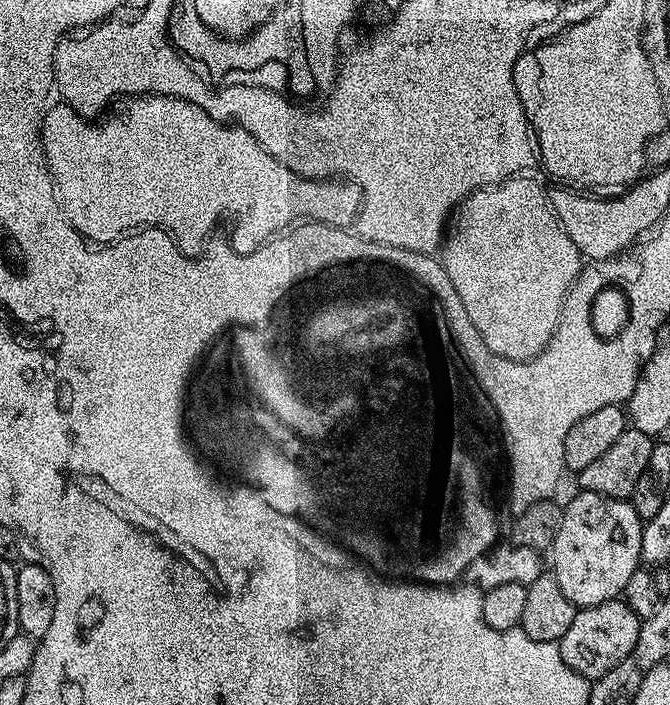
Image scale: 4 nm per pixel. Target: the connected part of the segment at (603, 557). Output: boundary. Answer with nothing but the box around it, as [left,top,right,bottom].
[550,490,644,609]

